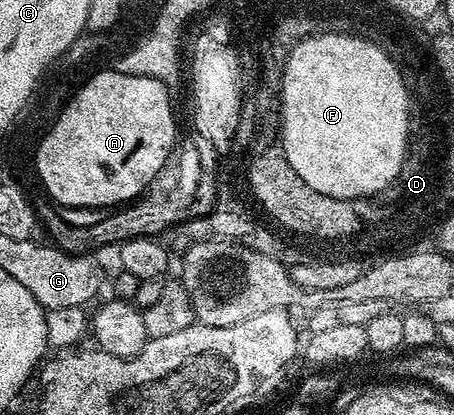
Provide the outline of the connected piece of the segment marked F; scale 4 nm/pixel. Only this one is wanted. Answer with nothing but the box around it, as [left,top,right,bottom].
[280,32,406,197]

